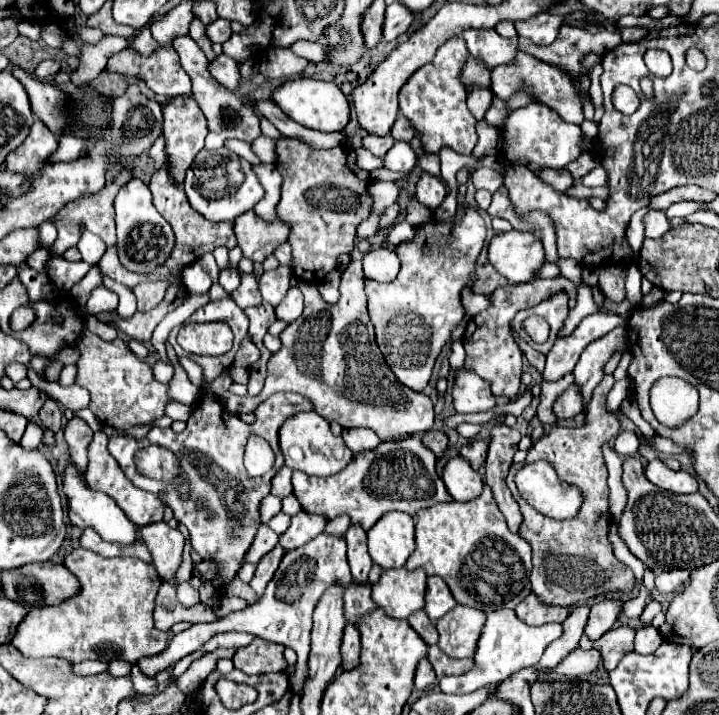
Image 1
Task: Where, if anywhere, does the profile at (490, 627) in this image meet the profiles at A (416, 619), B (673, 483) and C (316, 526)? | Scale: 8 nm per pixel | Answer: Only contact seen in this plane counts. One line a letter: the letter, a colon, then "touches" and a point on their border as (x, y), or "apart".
A: apart
B: apart
C: apart

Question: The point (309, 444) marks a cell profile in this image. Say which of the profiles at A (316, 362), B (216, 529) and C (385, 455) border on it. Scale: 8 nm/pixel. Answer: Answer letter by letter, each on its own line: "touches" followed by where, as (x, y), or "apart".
A: touches (320, 415)
B: touches (278, 433)
C: touches (324, 475)

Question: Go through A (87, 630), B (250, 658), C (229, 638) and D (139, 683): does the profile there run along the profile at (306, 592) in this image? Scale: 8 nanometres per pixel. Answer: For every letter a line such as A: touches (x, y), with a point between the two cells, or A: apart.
A: touches (155, 654)
B: touches (269, 640)
C: touches (227, 631)
D: touches (144, 672)

